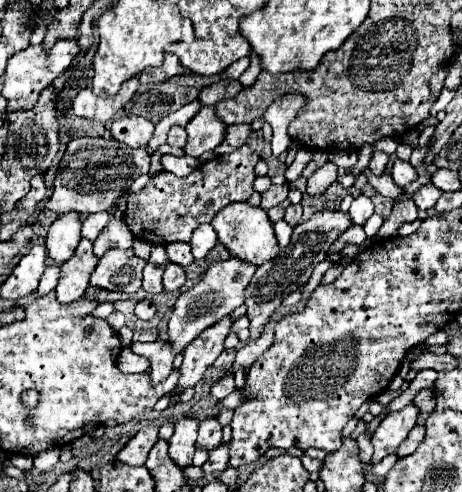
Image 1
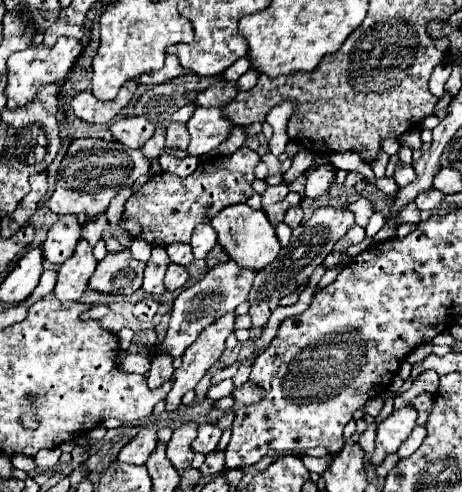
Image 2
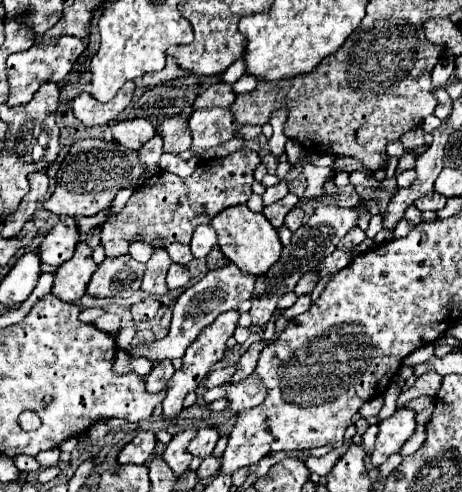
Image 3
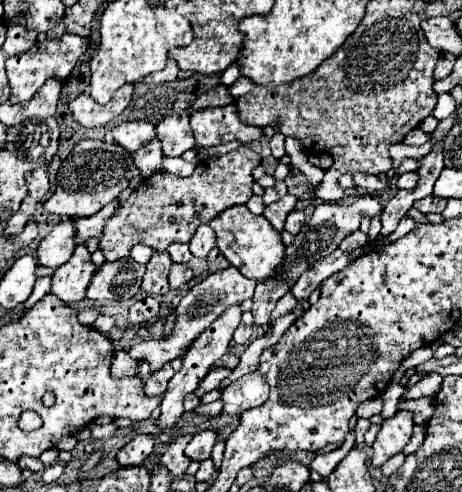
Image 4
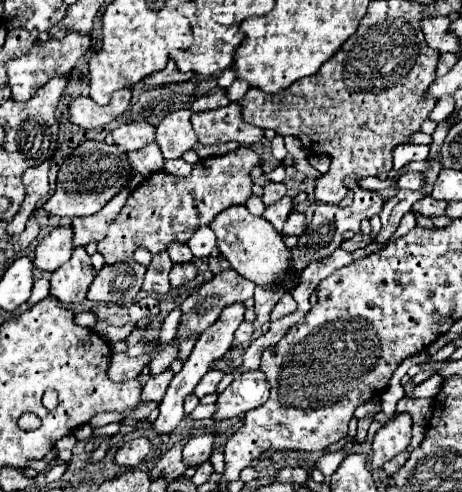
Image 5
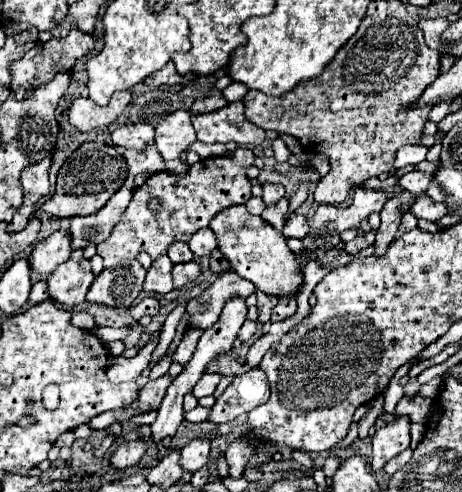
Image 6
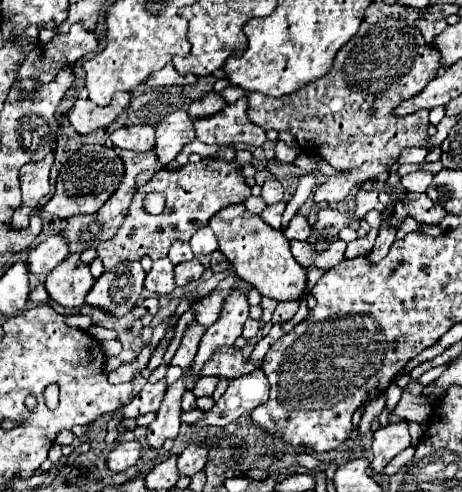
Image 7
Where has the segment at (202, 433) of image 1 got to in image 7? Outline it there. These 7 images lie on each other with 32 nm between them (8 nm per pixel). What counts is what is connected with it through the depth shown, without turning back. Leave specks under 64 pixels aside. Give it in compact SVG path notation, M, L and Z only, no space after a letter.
M190 444L182 450L182 454L178 456L178 470L182 474L194 476L196 472L200 472L206 466L208 460L208 446L206 444Z

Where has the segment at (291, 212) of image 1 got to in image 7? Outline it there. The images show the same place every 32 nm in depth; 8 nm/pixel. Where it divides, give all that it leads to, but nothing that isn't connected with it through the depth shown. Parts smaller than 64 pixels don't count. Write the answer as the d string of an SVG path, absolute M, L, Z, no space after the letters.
M296 214L290 220L288 228L284 230L284 236L288 240L306 240L310 236L310 224L308 224L308 220L302 214Z

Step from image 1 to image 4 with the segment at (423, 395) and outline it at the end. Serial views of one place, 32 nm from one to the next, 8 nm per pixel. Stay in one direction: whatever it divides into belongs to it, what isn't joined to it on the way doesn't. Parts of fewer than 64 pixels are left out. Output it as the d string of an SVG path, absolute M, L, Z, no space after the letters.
M418 398L418 400L406 400L398 404L400 410L410 410L414 412L414 422L416 424L428 424L434 412L434 398Z

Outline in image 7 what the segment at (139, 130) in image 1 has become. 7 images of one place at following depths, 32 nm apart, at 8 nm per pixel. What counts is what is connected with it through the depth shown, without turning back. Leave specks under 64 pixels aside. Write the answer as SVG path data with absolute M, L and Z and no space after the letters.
M146 124L138 126L124 126L118 128L110 134L110 140L118 148L126 150L136 150L136 152L146 152L154 146L154 128Z

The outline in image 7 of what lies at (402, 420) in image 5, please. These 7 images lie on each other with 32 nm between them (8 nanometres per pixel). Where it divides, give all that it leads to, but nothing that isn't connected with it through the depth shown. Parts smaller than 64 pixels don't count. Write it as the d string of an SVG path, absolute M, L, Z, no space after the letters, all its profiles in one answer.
M400 420L396 424L388 424L384 428L378 428L374 432L374 442L372 442L372 470L380 474L384 466L402 450L410 446L410 434L408 434L408 422Z

